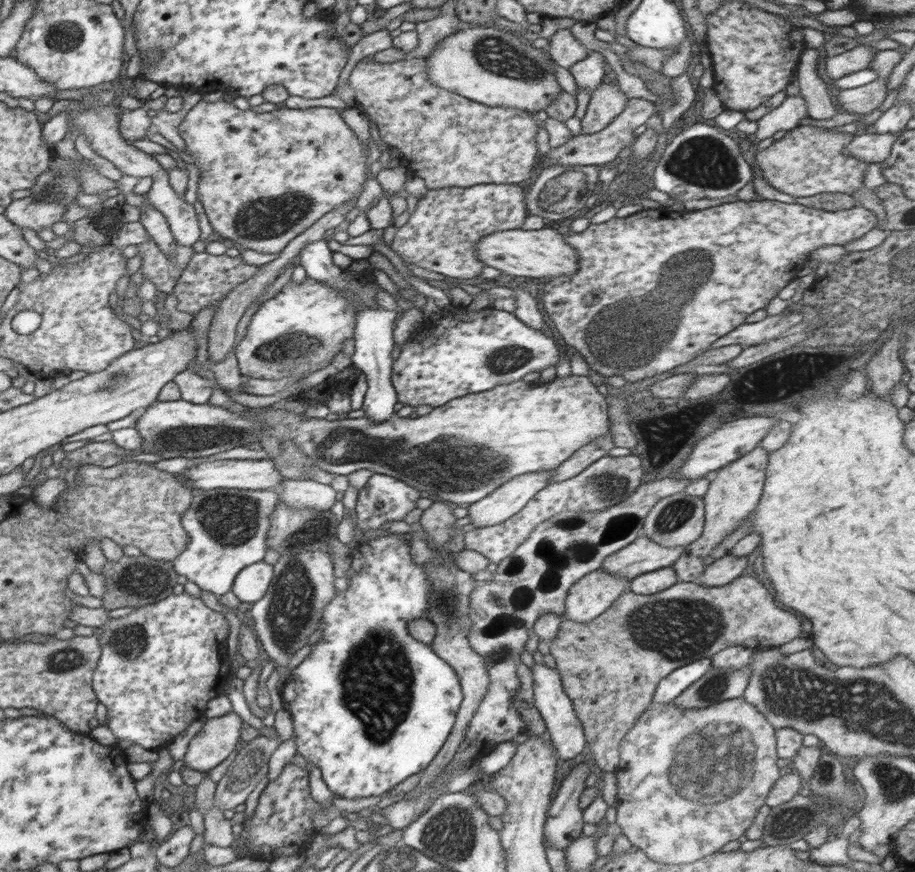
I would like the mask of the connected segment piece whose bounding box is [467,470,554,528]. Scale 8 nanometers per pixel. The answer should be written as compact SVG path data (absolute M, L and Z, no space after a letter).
M554 470L536 471L511 478L482 500L468 505L467 516L471 519L470 524L478 528L502 524L502 522L505 522L508 518L517 514L520 509L524 508L526 503L530 502L530 499L534 498L537 492L540 492L540 490L549 485L553 477L553 471Z

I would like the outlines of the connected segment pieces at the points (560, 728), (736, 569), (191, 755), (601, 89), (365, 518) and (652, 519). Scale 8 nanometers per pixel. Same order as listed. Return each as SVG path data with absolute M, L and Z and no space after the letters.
M534 664L531 668L533 674L533 697L535 707L541 714L547 729L548 739L551 741L556 751L556 756L564 760L570 760L578 756L584 744L586 744L586 735L580 720L576 716L573 702L563 689L560 673L557 670L548 668L545 664Z
M730 554L706 566L698 584L708 587L724 586L737 580L748 565L748 557L738 558Z
M233 710L206 719L200 732L191 739L180 764L203 773L220 766L236 750L243 725Z
M604 80L591 92L588 110L581 119L581 134L590 134L606 128L618 117L628 103L628 96L620 90L618 83Z
M373 473L358 493L355 506L358 530L364 534L368 530L380 530L390 521L404 521L406 515L417 508L418 498L420 491L416 487L387 474Z
M683 492L671 494L659 500L644 520L644 534L648 539L664 547L687 547L703 534L705 504L703 497Z

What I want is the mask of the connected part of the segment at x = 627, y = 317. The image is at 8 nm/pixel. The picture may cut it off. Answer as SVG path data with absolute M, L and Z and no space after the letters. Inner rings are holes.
M742 199L736 202L722 203L714 206L714 208L698 210L698 212L688 212L688 214L676 214L676 211L670 213L666 206L657 210L644 209L625 218L614 217L604 223L590 223L583 232L570 232L566 235L566 242L577 250L579 268L577 272L570 276L557 276L549 279L544 287L542 306L548 312L548 316L552 319L562 338L570 347L573 346L576 352L580 353L580 356L583 356L592 372L607 377L623 375L629 385L637 380L670 371L703 354L711 348L713 342L727 335L731 330L738 328L738 326L745 324L745 321L753 312L764 309L784 286L796 278L796 274L809 262L813 250L816 250L819 246L844 246L852 242L852 240L856 240L856 238L862 238L866 232L870 232L872 228L877 226L877 222L878 218L874 212L860 205L850 209L842 209L841 211L825 211L799 203L789 204L768 199L763 201ZM660 276L668 276L666 282L674 284L674 286L666 288L664 282L662 282L662 286L658 288Z

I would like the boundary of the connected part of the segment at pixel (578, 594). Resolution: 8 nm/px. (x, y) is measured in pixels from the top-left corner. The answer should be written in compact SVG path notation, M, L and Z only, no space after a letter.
M602 568L590 572L568 590L562 618L590 622L624 594L628 579L608 575Z

